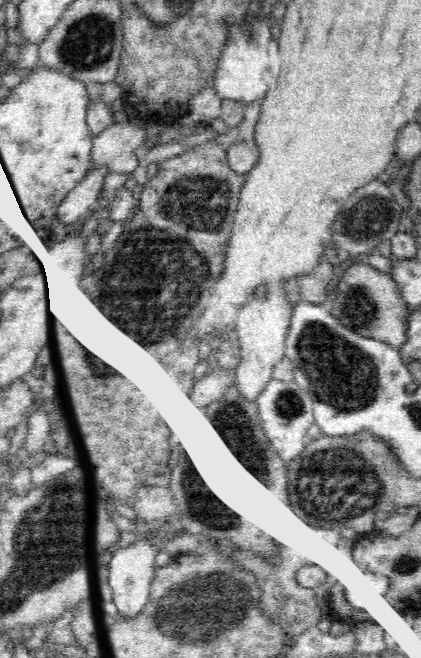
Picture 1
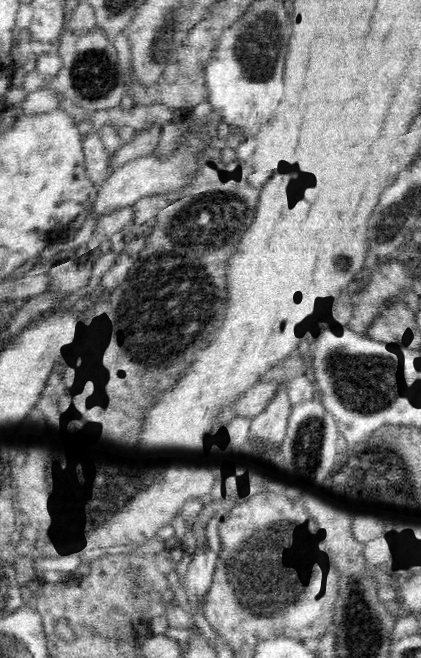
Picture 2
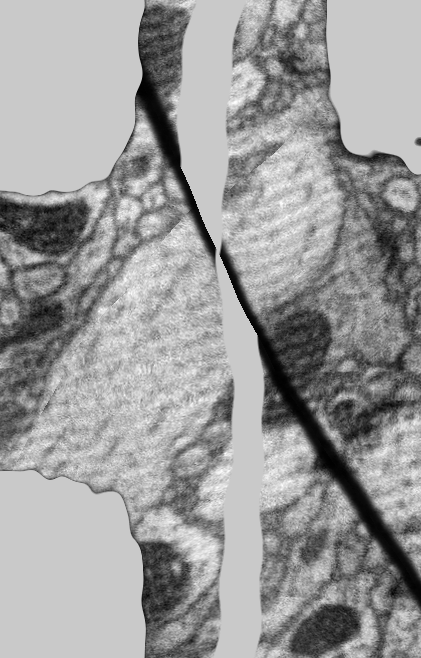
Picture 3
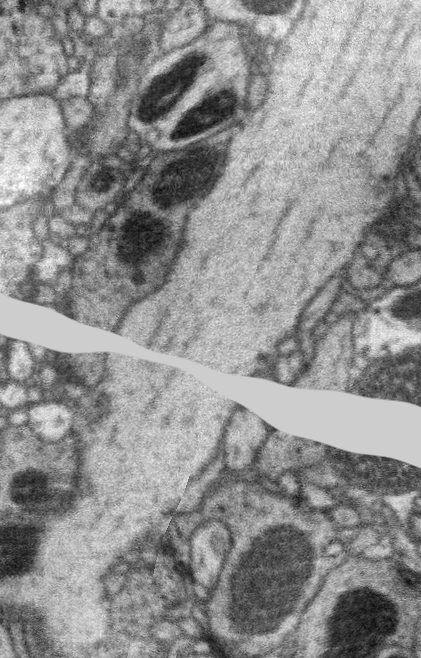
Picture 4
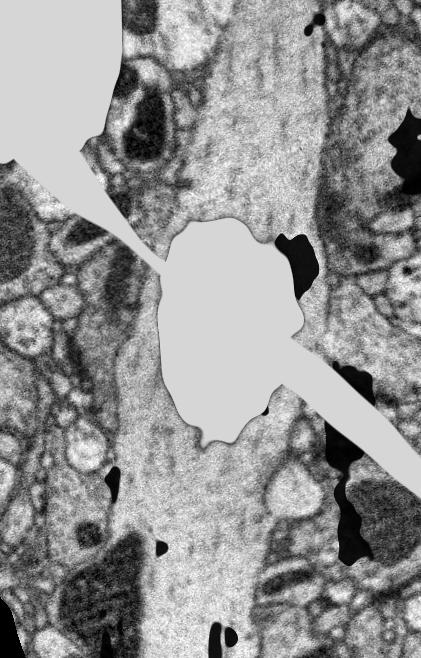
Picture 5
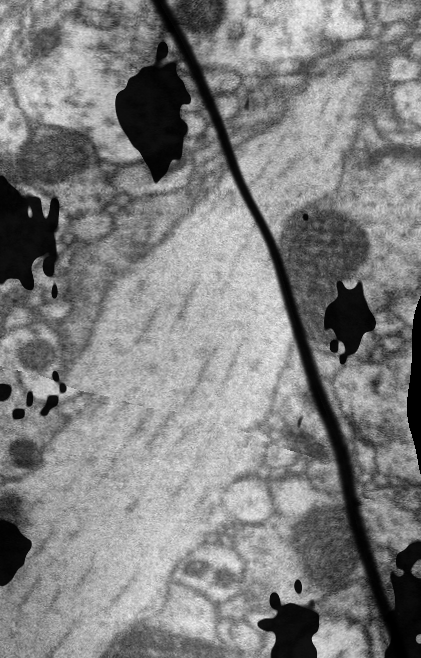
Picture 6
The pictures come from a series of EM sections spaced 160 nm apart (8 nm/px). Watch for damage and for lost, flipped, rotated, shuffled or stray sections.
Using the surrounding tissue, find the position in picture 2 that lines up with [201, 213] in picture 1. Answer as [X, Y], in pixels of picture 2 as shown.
[222, 240]

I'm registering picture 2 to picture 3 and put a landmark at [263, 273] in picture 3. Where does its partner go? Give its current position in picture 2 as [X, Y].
[202, 379]

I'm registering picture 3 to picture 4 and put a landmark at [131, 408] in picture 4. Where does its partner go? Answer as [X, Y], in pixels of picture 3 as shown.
[324, 206]

